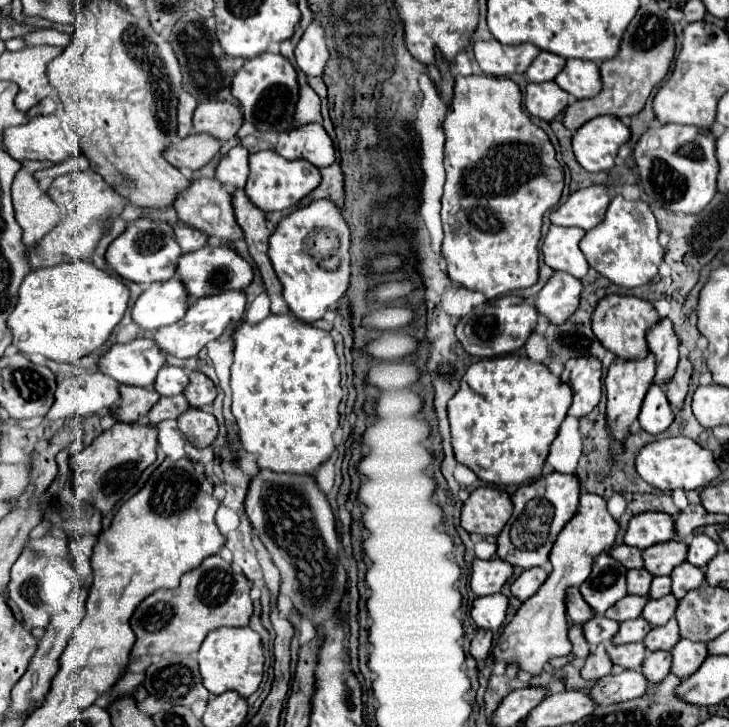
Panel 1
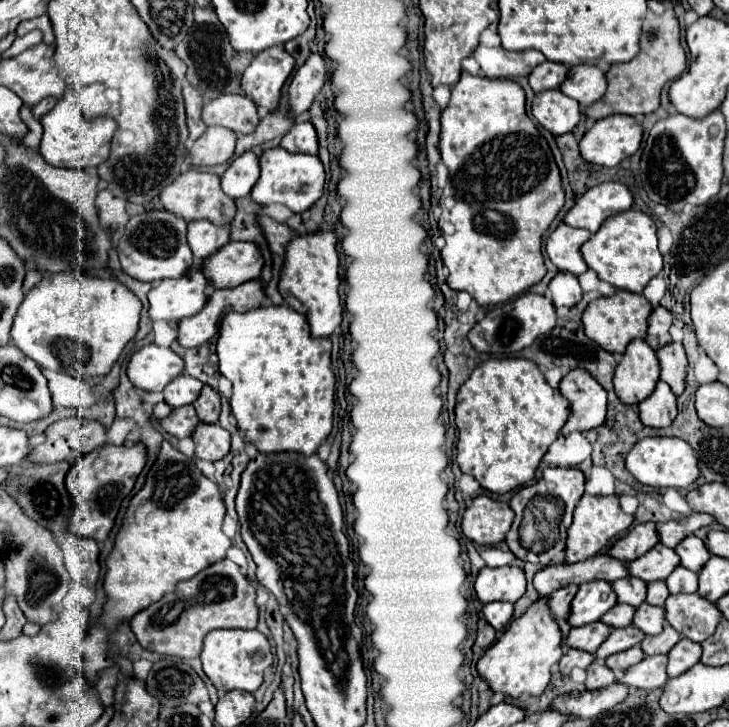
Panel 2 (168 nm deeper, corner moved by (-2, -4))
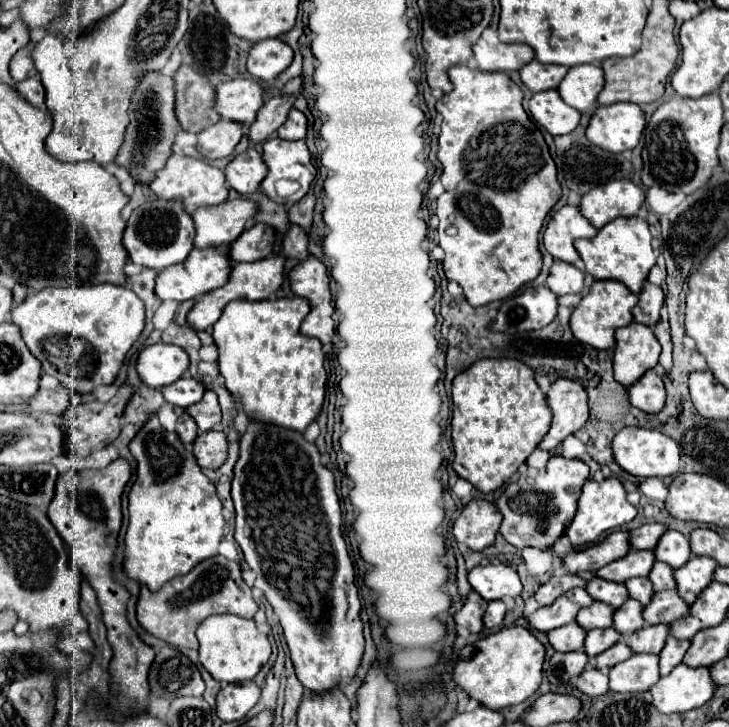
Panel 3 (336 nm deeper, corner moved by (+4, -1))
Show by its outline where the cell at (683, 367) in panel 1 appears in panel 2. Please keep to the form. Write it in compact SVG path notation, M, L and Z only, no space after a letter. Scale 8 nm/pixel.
M670 342L670 344L662 346L656 354L658 354L660 366L662 366L660 380L664 380L676 396L680 396L686 386L686 366L688 366L682 344Z

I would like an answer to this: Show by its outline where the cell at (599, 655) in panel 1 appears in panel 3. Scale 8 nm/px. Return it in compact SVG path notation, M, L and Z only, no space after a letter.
M586 667L576 681L576 687L590 697L600 697L608 691L608 675L604 675L594 667Z

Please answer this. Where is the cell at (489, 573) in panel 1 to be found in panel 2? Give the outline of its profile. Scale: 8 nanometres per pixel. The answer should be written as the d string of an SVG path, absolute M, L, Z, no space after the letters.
M484 566L474 582L474 590L480 602L516 602L526 592L524 570L518 566L500 566L488 568Z

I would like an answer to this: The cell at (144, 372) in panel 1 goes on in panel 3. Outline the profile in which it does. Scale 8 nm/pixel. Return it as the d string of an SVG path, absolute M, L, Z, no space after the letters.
M156 343L140 351L136 361L138 377L148 387L164 387L180 379L188 369L188 355L176 345Z

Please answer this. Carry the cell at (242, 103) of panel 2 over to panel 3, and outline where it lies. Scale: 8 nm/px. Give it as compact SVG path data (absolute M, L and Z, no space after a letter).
M234 79L216 87L214 111L222 119L252 123L262 105L262 87L254 79Z

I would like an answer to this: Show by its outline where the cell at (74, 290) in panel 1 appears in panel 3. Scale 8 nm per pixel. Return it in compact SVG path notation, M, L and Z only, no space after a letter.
M100 283L86 287L46 287L26 295L26 299L10 311L10 323L20 327L22 339L32 355L42 363L44 373L60 379L62 385L76 393L92 393L98 385L110 385L118 375L124 355L144 329L144 303L132 289Z

